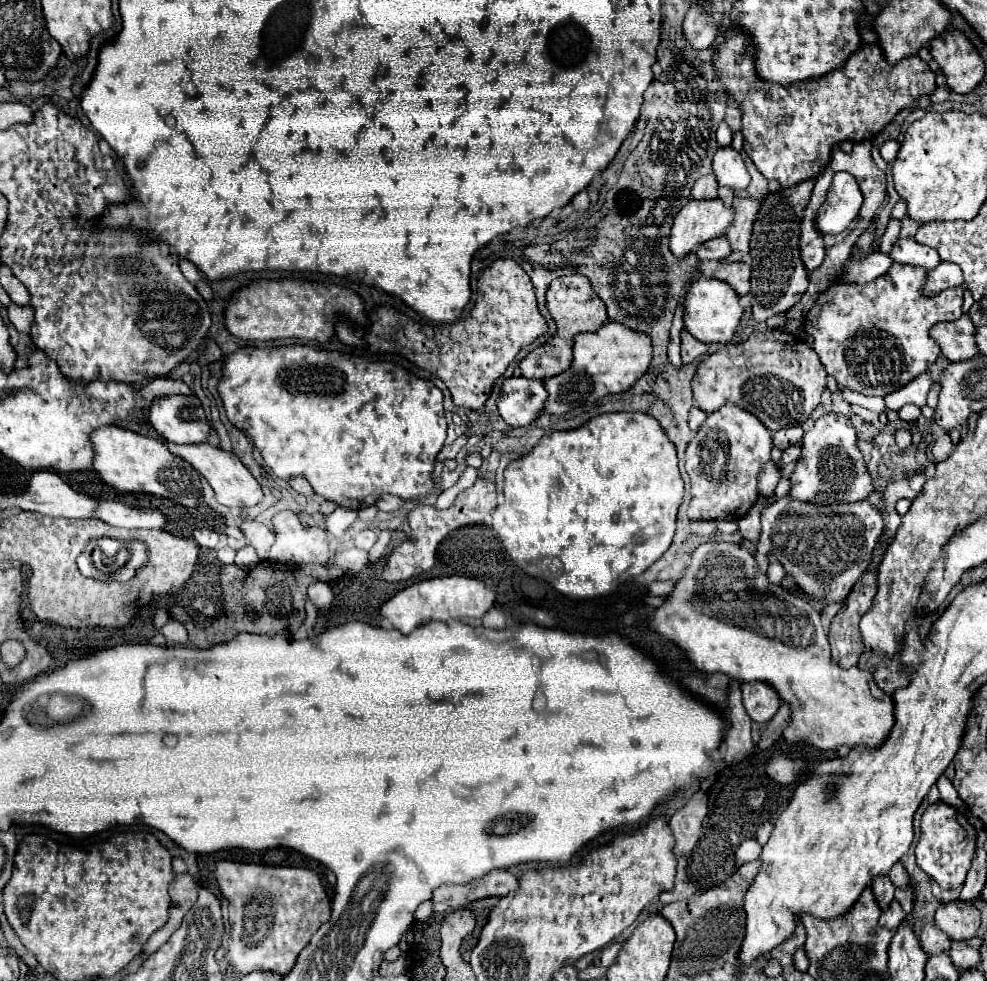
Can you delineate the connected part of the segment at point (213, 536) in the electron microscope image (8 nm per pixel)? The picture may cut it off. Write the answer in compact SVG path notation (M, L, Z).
M196 529L194 537L196 537L198 545L206 547L206 549L214 549L216 543L218 543L218 533L210 531L210 529Z

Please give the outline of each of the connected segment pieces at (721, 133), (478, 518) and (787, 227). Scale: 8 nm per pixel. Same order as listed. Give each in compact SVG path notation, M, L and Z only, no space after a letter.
M722 121L720 127L718 127L718 131L716 131L716 137L718 137L718 145L726 147L726 145L732 143L732 129Z
M478 477L476 483L458 493L456 503L446 509L446 511L438 511L432 505L416 505L410 513L408 513L408 523L412 527L412 533L416 535L416 539L404 547L398 547L392 551L392 555L388 557L388 563L384 567L384 579L386 581L404 581L410 579L412 575L418 575L422 571L432 569L434 561L436 561L436 547L438 543L454 529L466 527L466 525L482 525L484 519L496 509L496 485L490 479Z
M808 179L796 187L782 189L782 193L768 195L762 201L762 209L758 213L758 221L754 225L754 235L750 243L750 267L752 267L752 317L758 323L764 323L768 317L786 313L794 307L808 289L808 273L800 259L798 237L800 237L800 221L804 209L810 201L816 179Z

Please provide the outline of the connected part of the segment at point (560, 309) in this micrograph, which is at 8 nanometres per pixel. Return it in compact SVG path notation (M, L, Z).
M566 275L566 277L554 279L546 293L546 307L548 307L552 319L556 321L556 333L550 339L550 343L536 347L530 355L526 355L520 361L520 371L528 379L548 379L548 377L554 377L554 375L560 375L562 371L566 371L572 363L574 337L578 333L596 331L608 321L604 303L600 301L600 297L596 295L596 291L592 289L592 285L588 283L588 279L584 275Z

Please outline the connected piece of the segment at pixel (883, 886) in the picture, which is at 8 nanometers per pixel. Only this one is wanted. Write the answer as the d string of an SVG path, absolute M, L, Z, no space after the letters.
M878 877L876 881L872 881L872 891L874 891L874 897L876 897L878 905L882 909L886 909L888 903L894 899L896 887L892 885L892 881L888 877Z

